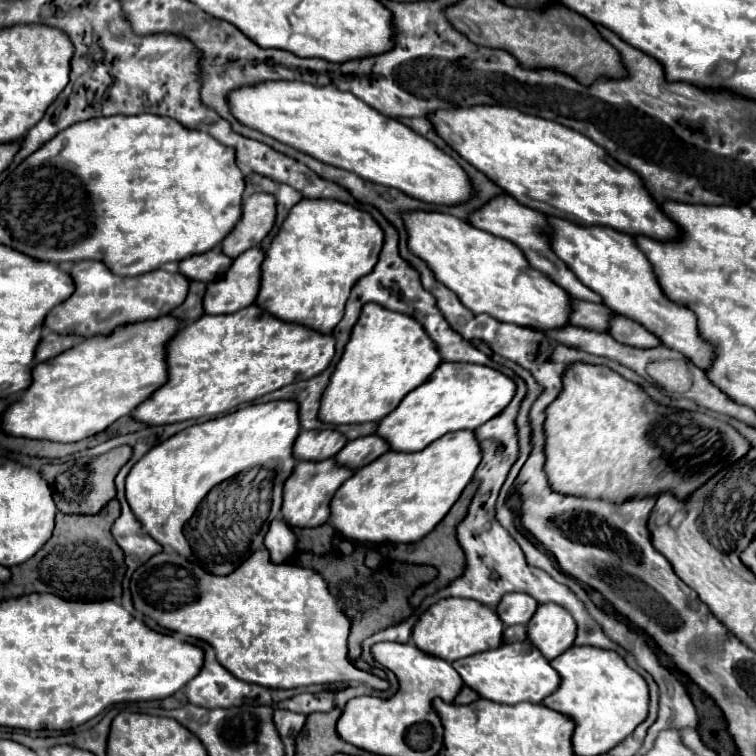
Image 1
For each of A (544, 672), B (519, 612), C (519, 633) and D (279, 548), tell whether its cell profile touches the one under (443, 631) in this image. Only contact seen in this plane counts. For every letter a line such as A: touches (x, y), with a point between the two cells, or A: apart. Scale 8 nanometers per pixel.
A: touches (476, 653)
B: touches (499, 617)
C: touches (502, 634)
D: apart

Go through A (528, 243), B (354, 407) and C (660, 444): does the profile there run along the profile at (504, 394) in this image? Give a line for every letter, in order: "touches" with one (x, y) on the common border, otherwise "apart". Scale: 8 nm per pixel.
A: apart
B: touches (408, 393)
C: apart

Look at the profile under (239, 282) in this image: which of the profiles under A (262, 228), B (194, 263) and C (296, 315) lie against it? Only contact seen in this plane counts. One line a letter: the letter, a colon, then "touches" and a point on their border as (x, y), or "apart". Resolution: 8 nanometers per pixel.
A: touches (245, 251)
B: touches (222, 274)
C: touches (259, 276)

